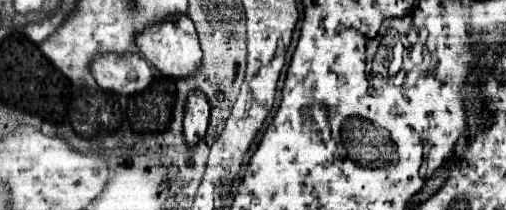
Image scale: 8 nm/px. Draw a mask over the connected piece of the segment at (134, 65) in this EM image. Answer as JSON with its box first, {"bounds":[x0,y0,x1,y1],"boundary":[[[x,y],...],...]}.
{"bounds":[92,54,154,96],"boundary":[[[138,54],[98,56],[92,62],[92,76],[102,90],[112,90],[122,96],[144,92],[154,78],[152,68]]]}

